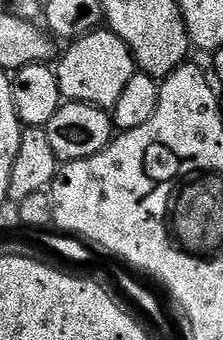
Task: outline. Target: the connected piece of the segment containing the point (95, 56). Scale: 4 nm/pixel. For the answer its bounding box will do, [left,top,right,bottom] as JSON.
[57,29,137,109]

